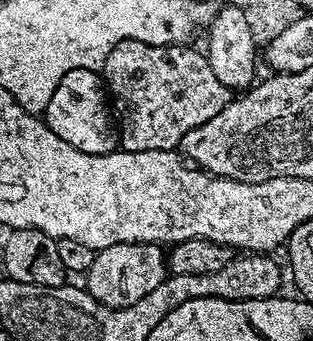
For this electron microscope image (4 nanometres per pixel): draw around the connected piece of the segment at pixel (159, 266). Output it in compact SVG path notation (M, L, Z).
M151 242L114 244L95 253L96 258L86 273L86 289L94 300L98 300L98 304L109 306L111 310L121 310L142 300L142 296L154 292L154 288L158 288L169 277L165 251Z

